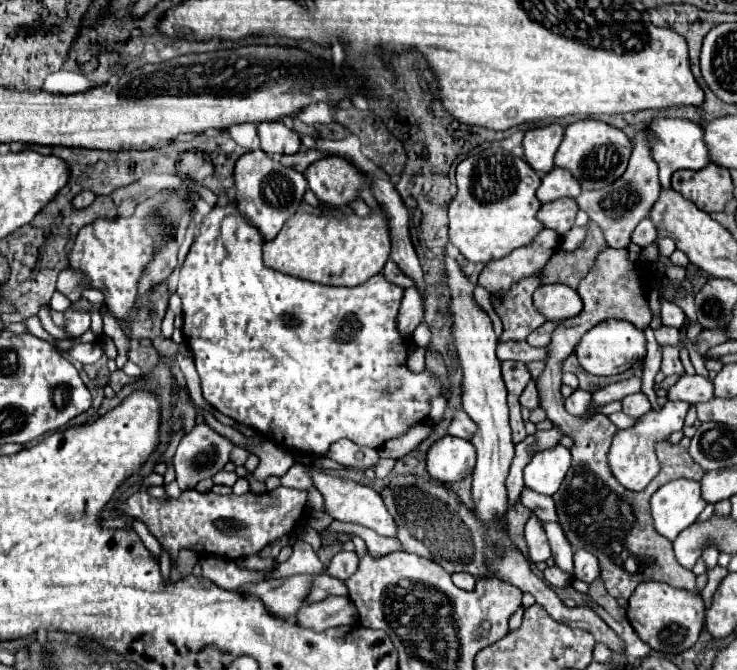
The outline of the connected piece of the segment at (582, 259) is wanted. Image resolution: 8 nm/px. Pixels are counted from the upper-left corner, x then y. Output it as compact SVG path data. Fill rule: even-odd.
M588 223L588 235L584 243L576 251L556 251L546 267L542 269L540 281L542 285L548 283L562 283L572 289L580 285L580 281L588 275L590 267L594 265L594 259L598 253L606 249L606 239L596 223Z

